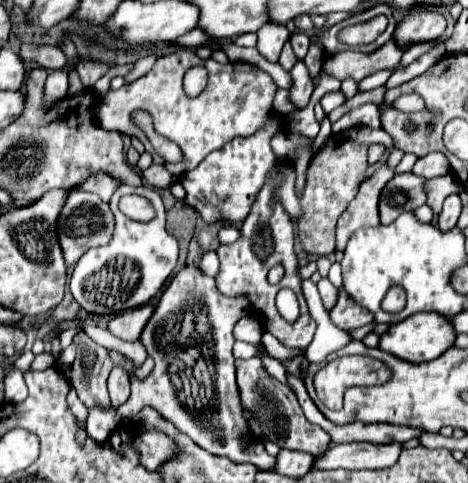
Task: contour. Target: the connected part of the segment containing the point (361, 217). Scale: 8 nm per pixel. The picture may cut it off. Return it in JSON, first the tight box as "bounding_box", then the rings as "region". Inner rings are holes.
{"bounding_box":[336,163,394,251],"region":[[[384,163],[370,179],[366,179],[360,185],[358,195],[352,199],[352,203],[346,207],[346,211],[338,219],[338,229],[336,229],[336,249],[338,251],[346,249],[346,243],[356,229],[380,225],[378,195],[392,177],[394,177],[394,169],[388,167],[388,163]]]}

